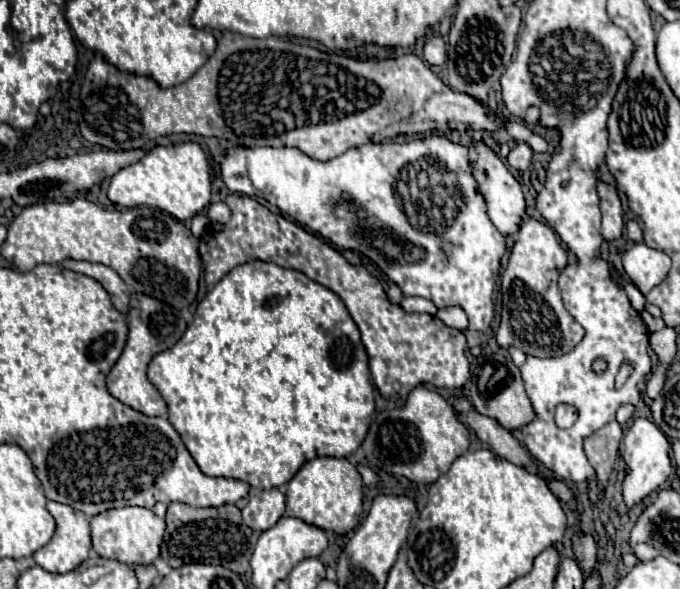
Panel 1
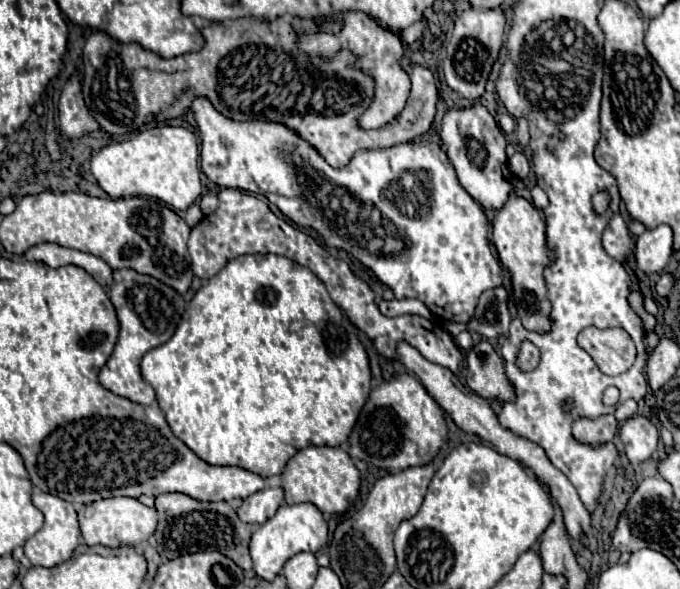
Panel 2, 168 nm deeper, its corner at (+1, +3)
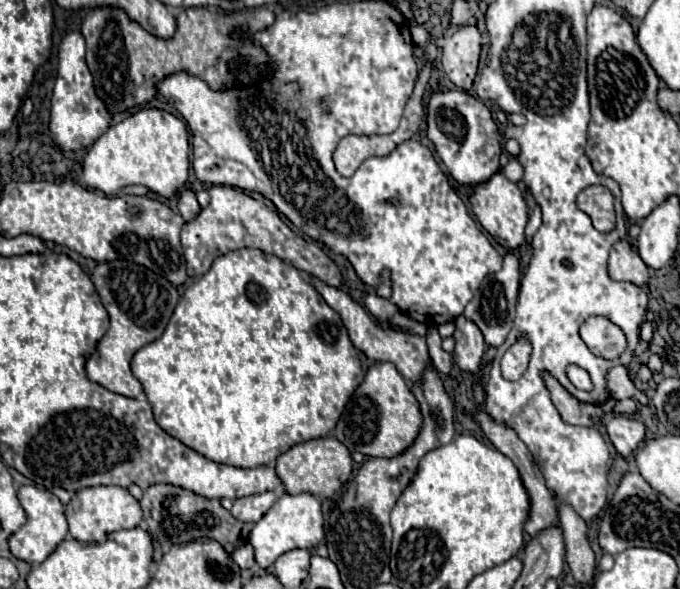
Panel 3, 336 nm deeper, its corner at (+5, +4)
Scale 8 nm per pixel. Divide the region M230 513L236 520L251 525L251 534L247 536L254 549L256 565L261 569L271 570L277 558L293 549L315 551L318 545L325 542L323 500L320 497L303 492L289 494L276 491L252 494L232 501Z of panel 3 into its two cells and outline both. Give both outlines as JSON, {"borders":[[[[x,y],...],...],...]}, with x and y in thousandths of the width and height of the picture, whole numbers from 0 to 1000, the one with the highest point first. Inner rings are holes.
{"borders":[[[[394,834],[344,847],[338,871],[347,883],[359,886],[360,891],[374,890],[396,868],[407,851],[409,842],[406,834]]],[[[415,835],[396,868],[382,883],[369,890],[368,896],[372,900],[366,910],[362,907],[362,915],[372,927],[376,959],[384,966],[399,968],[413,941],[431,932],[460,937],[471,922],[478,920],[475,849],[453,835]]]]}

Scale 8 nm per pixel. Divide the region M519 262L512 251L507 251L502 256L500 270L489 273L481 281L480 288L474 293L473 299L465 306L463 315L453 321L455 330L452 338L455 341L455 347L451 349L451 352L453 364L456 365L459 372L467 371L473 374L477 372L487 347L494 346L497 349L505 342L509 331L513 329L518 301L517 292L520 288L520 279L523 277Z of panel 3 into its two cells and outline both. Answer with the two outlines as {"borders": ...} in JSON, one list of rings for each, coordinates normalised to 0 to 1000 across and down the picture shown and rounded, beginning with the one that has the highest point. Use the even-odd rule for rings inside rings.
{"borders":[[[[746,426],[738,435],[738,452],[735,458],[719,463],[710,477],[706,489],[697,497],[696,508],[687,514],[681,528],[681,535],[696,545],[701,557],[707,560],[716,589],[737,587],[749,569],[749,562],[754,559],[754,548],[759,535],[759,516],[762,511],[760,496],[765,489],[765,474],[769,463],[765,457],[765,443],[753,426]]],[[[684,535],[674,537],[666,545],[669,560],[665,574],[669,589],[663,593],[666,618],[675,632],[699,633],[706,625],[710,599],[716,593],[712,570],[696,545]]]]}

